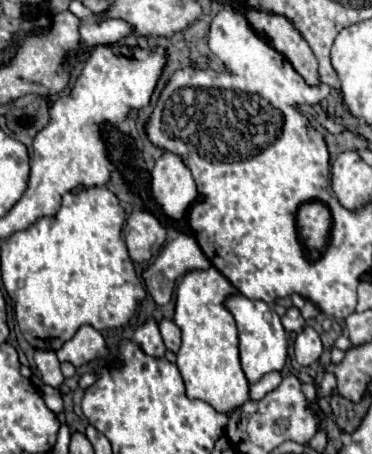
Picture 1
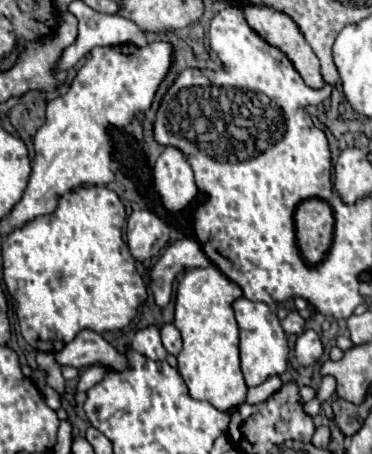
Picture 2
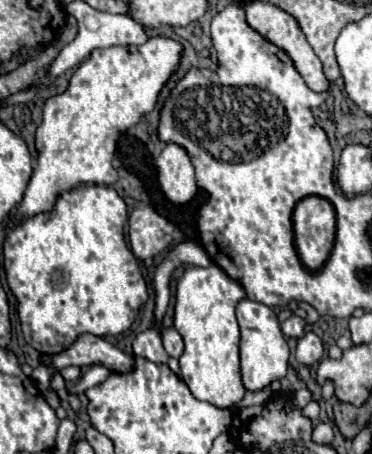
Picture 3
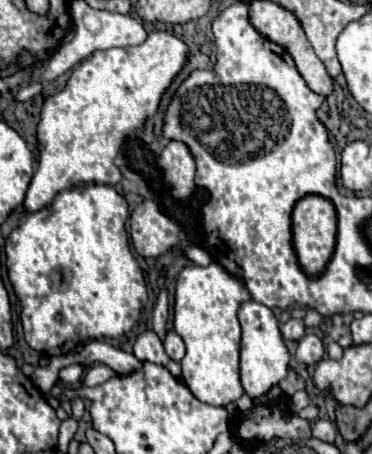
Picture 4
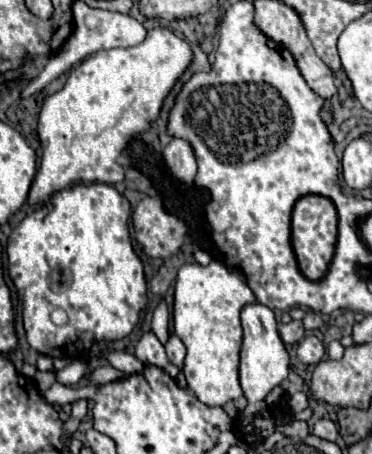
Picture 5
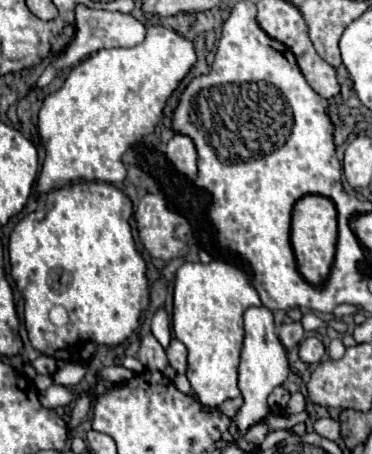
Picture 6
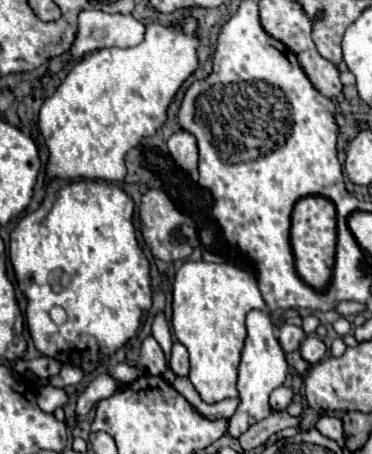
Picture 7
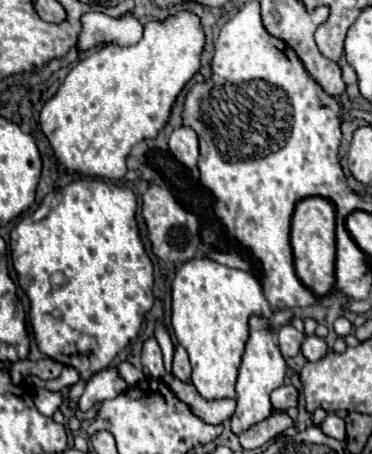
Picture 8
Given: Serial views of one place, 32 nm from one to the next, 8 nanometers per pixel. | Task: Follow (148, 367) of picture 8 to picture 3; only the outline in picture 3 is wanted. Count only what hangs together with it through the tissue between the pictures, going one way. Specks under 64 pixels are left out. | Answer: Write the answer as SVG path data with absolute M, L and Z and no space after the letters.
M154 328L140 332L132 346L134 346L134 356L138 356L138 358L146 358L146 360L156 362L156 364L168 362L168 354L164 352L162 338Z

